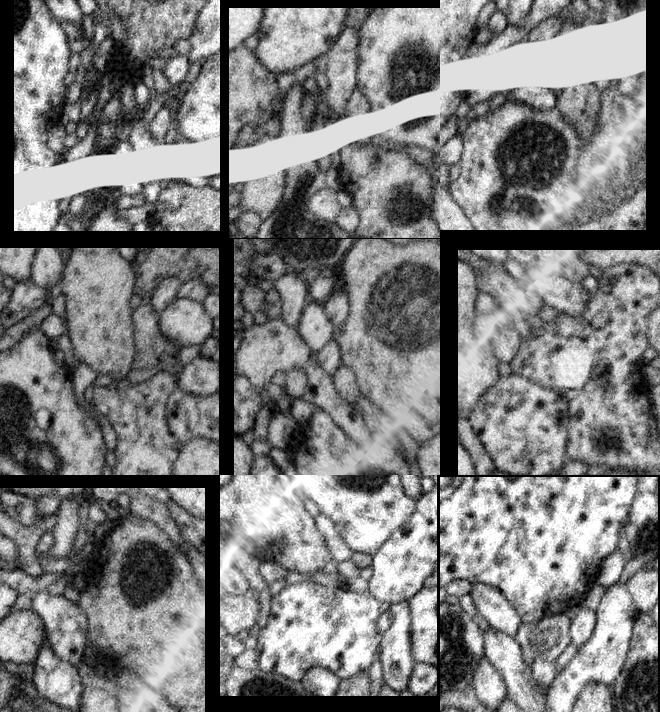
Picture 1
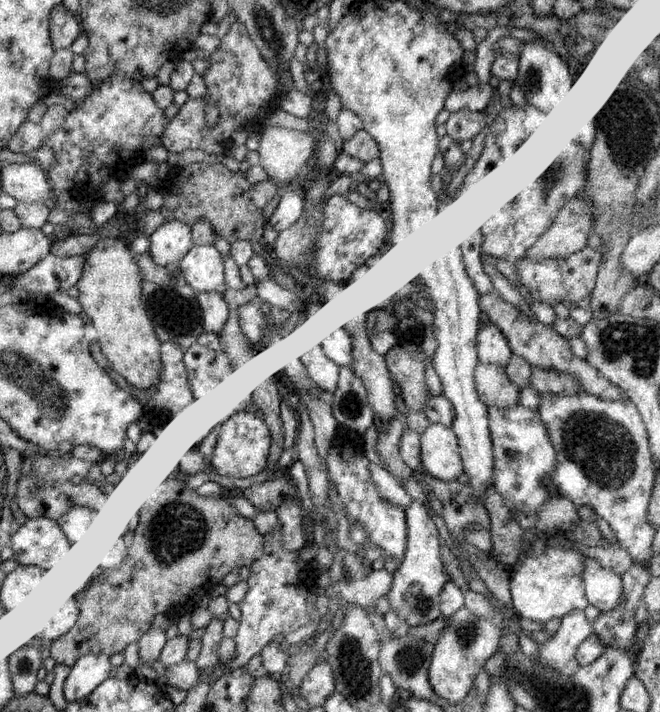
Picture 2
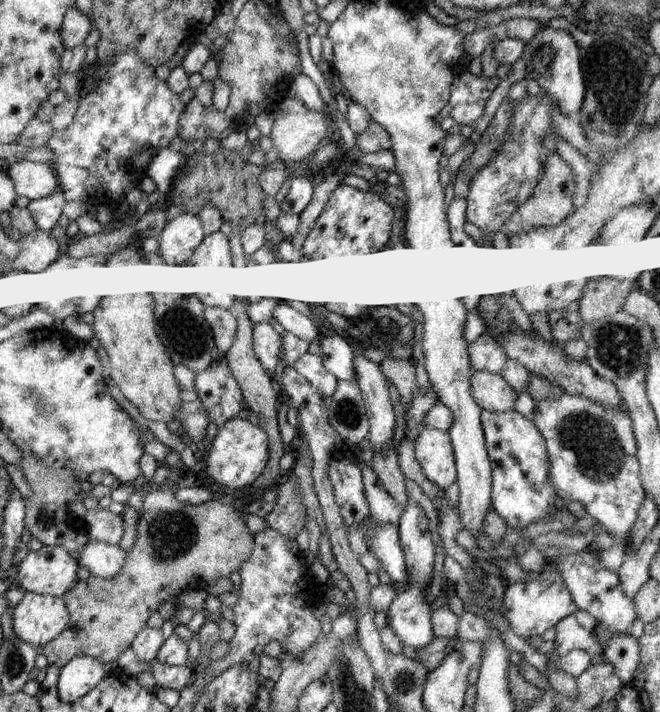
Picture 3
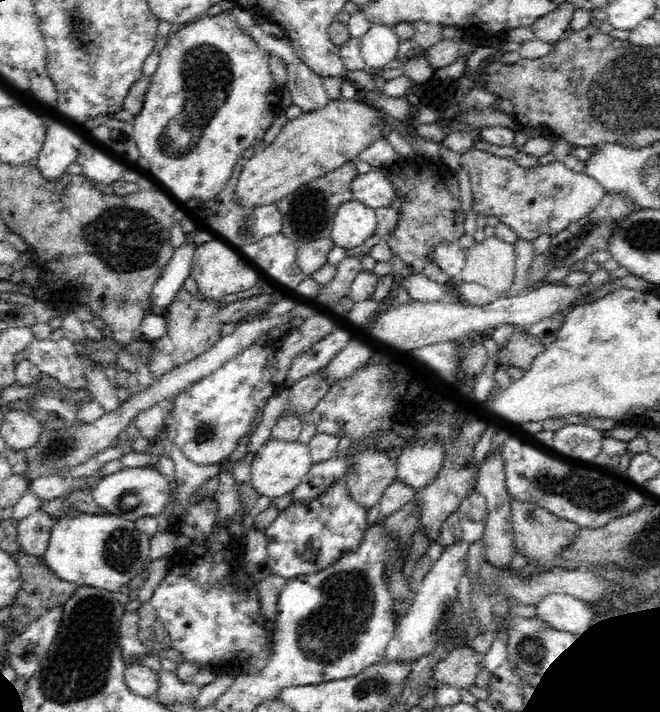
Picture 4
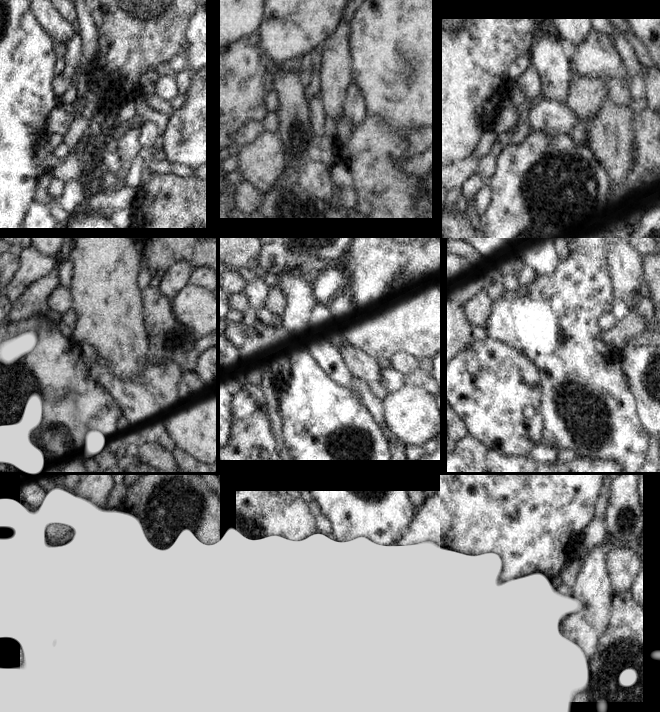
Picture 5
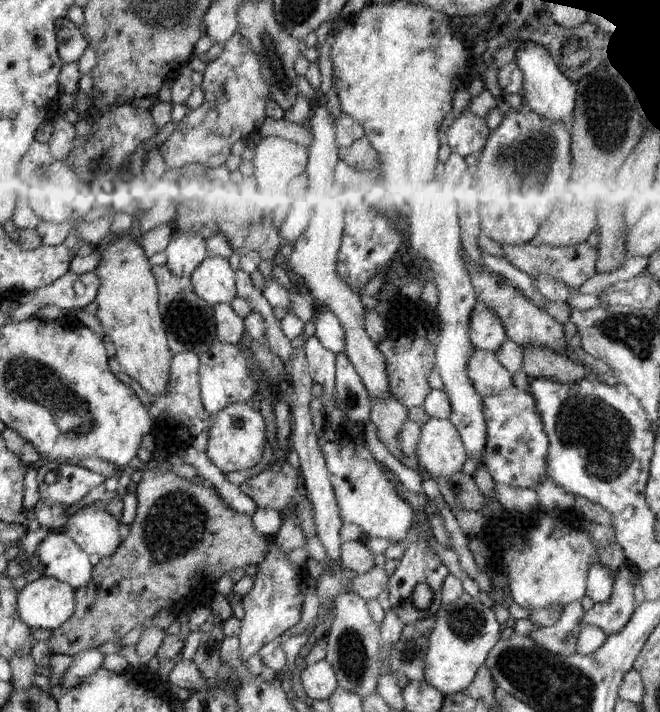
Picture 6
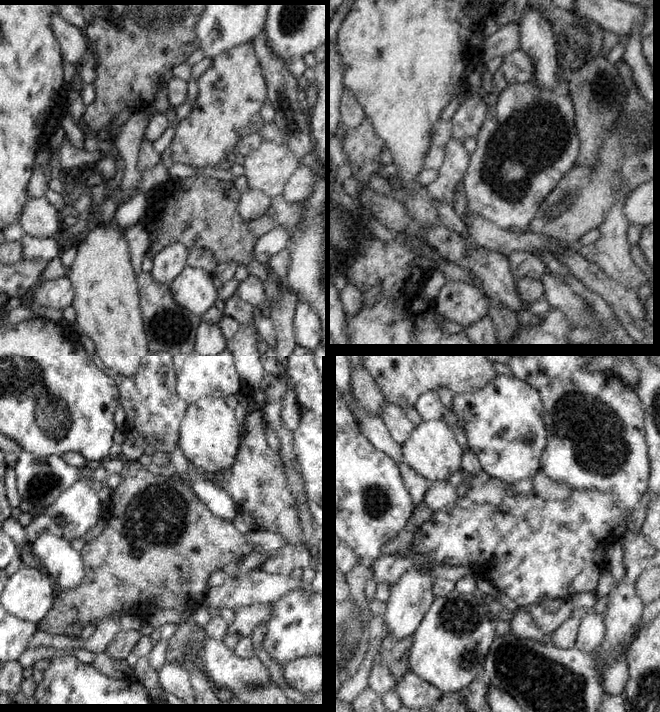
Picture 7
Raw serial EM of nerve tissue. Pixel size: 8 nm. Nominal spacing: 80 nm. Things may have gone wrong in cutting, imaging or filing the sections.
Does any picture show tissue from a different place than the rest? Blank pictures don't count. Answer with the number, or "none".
none

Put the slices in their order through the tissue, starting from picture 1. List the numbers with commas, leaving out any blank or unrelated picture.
1, 5, 7, 4, 6, 2, 3

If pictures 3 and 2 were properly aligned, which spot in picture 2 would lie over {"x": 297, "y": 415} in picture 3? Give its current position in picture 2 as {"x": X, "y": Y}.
{"x": 304, "y": 407}

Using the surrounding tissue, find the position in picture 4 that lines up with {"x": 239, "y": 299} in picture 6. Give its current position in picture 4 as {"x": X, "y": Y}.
{"x": 346, "y": 258}

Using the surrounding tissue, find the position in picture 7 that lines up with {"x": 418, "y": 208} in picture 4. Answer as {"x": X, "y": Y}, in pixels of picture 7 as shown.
{"x": 201, "y": 221}

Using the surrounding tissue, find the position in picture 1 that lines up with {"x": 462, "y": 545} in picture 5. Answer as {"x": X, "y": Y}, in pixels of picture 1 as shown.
{"x": 490, "y": 574}

